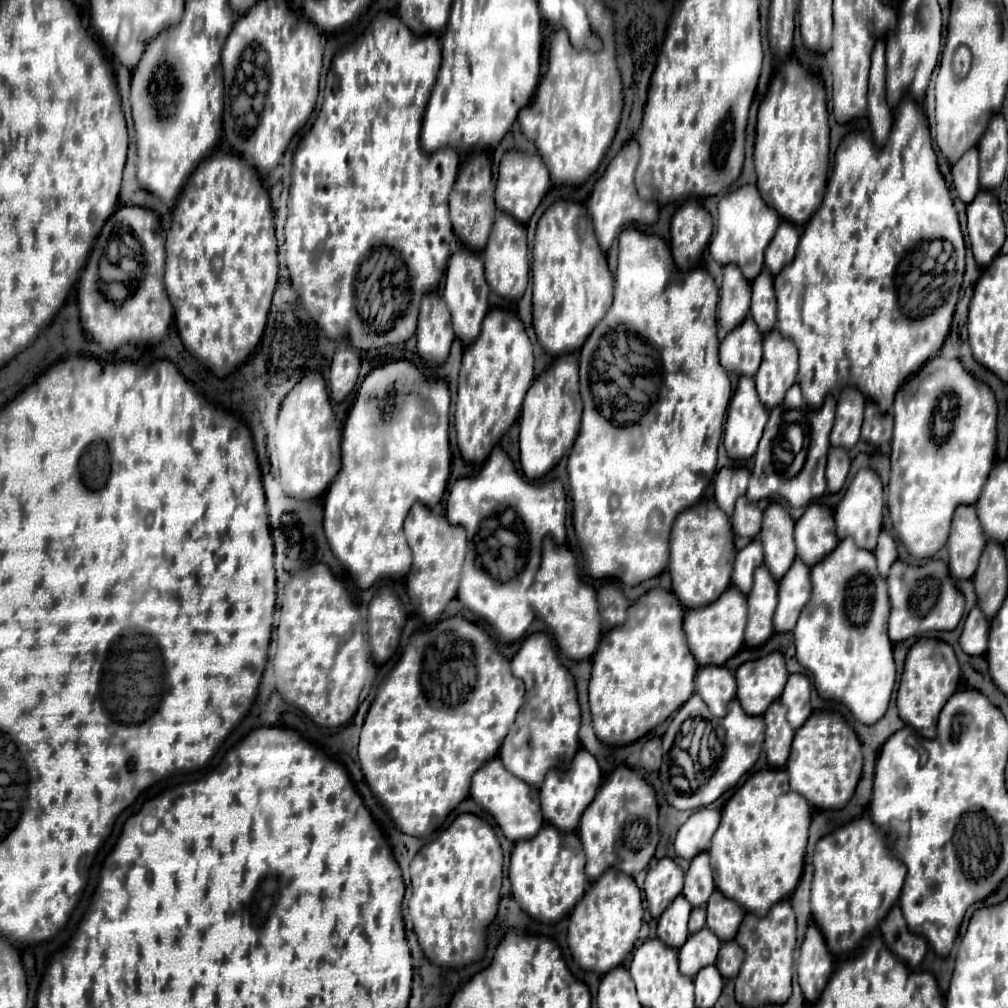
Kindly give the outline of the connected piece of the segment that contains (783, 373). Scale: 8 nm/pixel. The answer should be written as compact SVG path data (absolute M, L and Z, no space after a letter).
M769 331L763 341L763 361L755 375L761 405L771 411L781 405L787 389L797 383L797 347L777 331Z

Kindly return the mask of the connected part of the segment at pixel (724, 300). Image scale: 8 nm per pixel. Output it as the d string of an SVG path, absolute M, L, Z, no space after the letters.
M725 265L719 299L719 323L729 333L739 327L749 315L751 283L741 275L739 267Z

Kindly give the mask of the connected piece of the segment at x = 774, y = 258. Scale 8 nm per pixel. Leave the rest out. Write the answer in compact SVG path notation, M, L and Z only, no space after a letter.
M781 221L781 227L773 237L773 243L769 243L765 251L765 267L769 269L771 275L777 275L777 271L781 271L785 263L793 261L797 243L799 243L799 229L793 227L791 223Z

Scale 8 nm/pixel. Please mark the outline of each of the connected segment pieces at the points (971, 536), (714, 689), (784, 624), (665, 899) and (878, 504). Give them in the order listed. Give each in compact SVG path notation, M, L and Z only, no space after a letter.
M957 507L953 515L951 535L947 539L949 553L949 573L955 579L971 579L975 575L981 551L987 539L977 523L975 507Z
M701 667L695 677L695 689L715 717L727 715L727 703L735 699L737 685L727 667Z
M795 559L793 567L779 581L779 603L773 615L775 633L787 633L795 627L803 605L809 601L809 567Z
M669 857L657 861L647 871L645 901L647 901L647 911L651 913L653 919L659 919L665 907L669 907L669 903L673 903L677 895L681 895L683 877L685 877L683 871Z
M861 469L851 485L845 491L845 497L837 505L835 511L835 523L837 523L837 537L853 537L855 543L863 549L873 549L877 545L877 537L883 525L883 485L879 475L873 469Z

